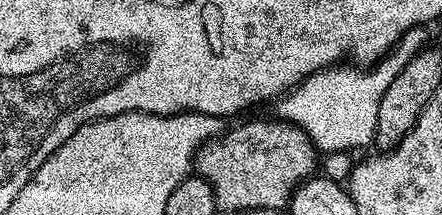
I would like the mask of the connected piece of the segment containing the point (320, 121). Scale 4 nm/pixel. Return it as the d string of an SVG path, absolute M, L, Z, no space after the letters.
M421 27L407 31L397 48L372 67L341 63L312 73L302 85L296 85L276 102L276 116L282 121L298 125L313 140L318 150L324 152L325 149L329 153L337 153L340 149L357 149L368 141L372 142L377 136L379 99L383 99L383 91L391 87L395 75L403 71L406 63L426 48L425 32Z

